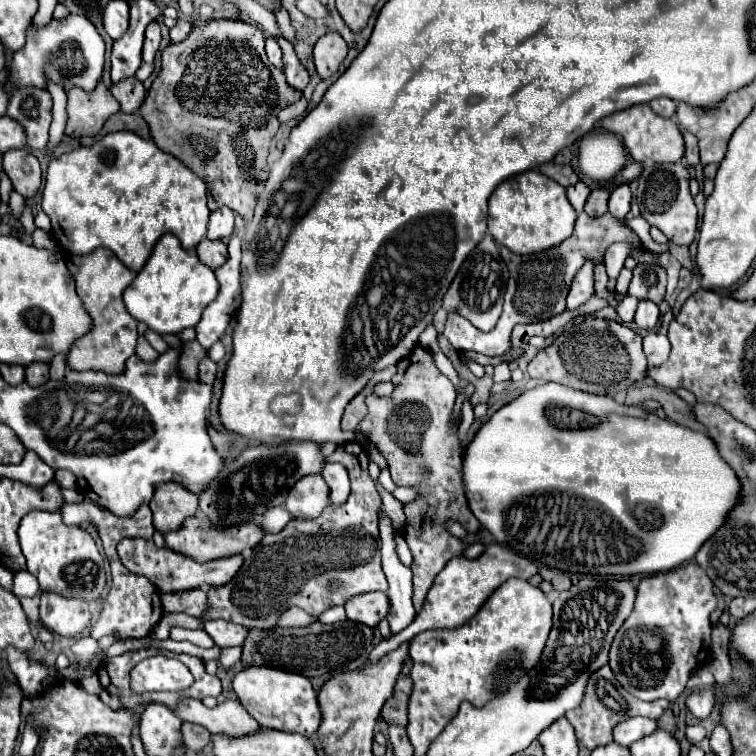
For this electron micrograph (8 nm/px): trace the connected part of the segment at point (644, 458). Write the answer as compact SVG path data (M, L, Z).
M541 384L511 404L497 410L489 422L481 426L475 440L465 448L463 460L463 484L465 496L469 500L471 512L477 520L497 538L497 542L509 546L511 550L531 558L533 562L541 562L543 566L557 568L567 574L597 574L597 576L649 576L657 572L673 570L695 558L695 552L727 522L731 508L739 504L739 478L731 472L731 466L719 456L711 438L703 432L695 432L681 424L671 422L669 418L661 418L655 412L649 412L639 406L617 404L611 396L595 396L589 392L579 392L575 388L567 388L563 384Z

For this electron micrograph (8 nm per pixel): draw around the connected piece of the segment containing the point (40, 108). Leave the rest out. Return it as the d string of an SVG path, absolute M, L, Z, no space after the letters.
M25 88L11 96L7 116L23 124L27 134L27 148L43 150L49 140L53 100L49 92L37 88Z

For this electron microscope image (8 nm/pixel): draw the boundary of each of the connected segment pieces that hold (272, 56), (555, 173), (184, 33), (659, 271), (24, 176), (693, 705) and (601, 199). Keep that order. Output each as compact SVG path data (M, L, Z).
M267 38L265 40L265 50L267 50L267 56L269 56L269 62L273 64L273 66L277 66L277 68L285 68L285 62L283 62L283 52L281 52L281 48L279 48L279 44L275 42L275 40L271 40L271 38Z
M545 162L545 164L539 166L539 172L549 176L549 178L553 178L555 182L559 182L565 188L569 188L571 184L575 184L579 180L575 170L569 164L567 166L559 166L559 164L553 164L553 162Z
M179 20L175 28L171 28L171 42L183 42L191 32L191 24L185 22L185 20Z
M637 264L629 284L629 294L637 300L651 300L659 304L665 296L667 274L659 264Z
M11 150L3 154L5 174L11 178L15 192L19 192L25 200L33 198L41 186L41 168L37 158L23 150Z
M695 690L691 694L687 694L687 710L695 716L695 718L707 718L711 714L715 696L711 690Z
M593 190L585 204L585 212L589 216L603 216L607 212L607 200L609 200L607 190Z

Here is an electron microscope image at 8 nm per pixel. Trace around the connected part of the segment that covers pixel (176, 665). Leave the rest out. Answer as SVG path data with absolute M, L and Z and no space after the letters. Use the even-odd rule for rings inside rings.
M151 656L131 670L131 688L135 692L149 690L183 690L189 688L193 676L189 668L169 656Z

